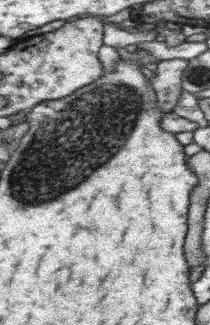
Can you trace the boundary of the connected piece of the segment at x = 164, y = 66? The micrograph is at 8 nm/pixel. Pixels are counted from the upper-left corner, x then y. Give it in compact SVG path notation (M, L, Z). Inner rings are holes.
M170 59L160 61L152 80L156 90L157 105L167 113L174 109L182 89L182 73L187 69L187 60Z

